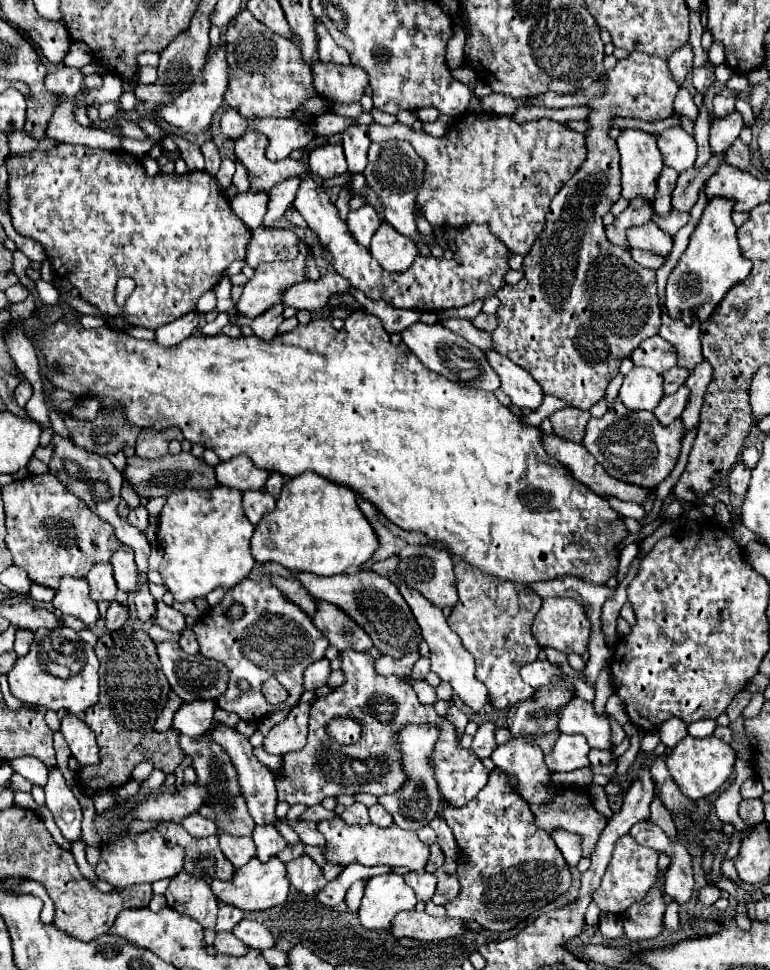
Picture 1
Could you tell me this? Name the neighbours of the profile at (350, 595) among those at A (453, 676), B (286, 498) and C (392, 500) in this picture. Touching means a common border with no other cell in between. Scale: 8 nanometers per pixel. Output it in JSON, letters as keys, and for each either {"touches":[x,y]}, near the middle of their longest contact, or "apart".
{"A":{"touches":[408,605]},"B":{"touches":[318,575]},"C":"apart"}

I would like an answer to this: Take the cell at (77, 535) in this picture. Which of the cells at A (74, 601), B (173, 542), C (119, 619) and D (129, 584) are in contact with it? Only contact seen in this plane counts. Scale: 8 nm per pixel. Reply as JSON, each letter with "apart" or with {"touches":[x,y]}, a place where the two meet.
{"A":{"touches":[69,576]},"B":"apart","C":"apart","D":{"touches":[114,552]}}

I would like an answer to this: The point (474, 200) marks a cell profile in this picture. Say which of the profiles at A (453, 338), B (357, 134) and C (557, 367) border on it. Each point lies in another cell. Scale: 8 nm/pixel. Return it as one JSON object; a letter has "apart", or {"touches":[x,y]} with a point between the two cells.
{"A":"apart","B":{"touches":[368,134]},"C":{"touches":[557,192]}}

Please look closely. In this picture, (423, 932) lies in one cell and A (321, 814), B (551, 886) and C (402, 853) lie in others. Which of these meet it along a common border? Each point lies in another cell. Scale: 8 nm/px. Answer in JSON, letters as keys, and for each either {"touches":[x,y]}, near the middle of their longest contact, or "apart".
{"A":"apart","B":{"touches":[456,918]},"C":"apart"}

